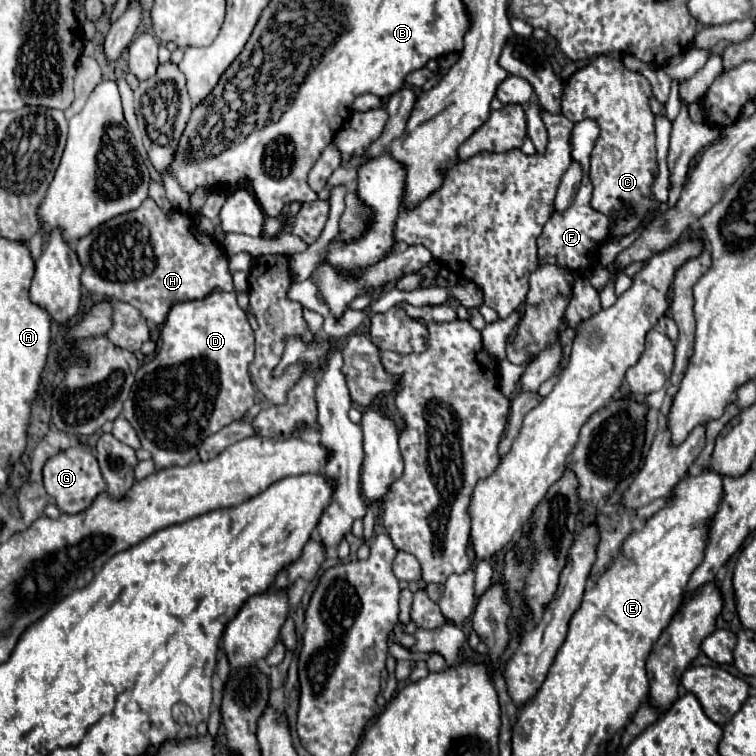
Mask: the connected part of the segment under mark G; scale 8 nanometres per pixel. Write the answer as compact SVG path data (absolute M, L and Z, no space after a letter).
M72 446L68 450L62 450L46 460L44 464L44 488L54 498L56 506L64 514L78 514L90 508L94 498L106 490L106 482L102 480L98 462L92 454L90 446Z

